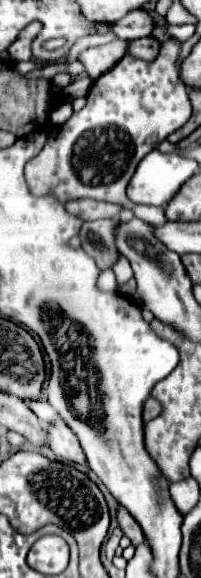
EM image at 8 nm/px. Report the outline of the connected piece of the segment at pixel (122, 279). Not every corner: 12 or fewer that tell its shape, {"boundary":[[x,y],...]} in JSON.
{"boundary":[[118,260],[112,270],[115,273],[117,292],[121,284],[133,277],[129,262]]}

